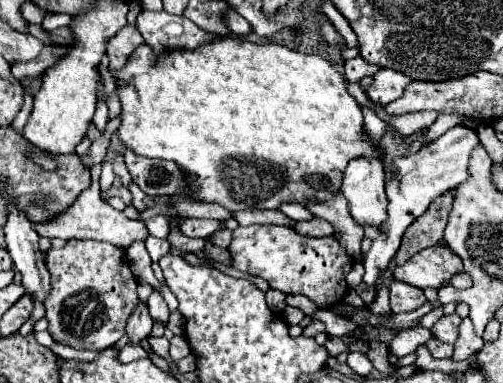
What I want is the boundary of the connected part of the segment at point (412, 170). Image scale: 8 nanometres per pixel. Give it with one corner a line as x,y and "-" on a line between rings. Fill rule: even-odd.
454,126
440,138
422,146
416,154
394,158
392,164
396,166
396,170
394,170
396,176
390,182
386,182
390,220
386,220
386,228
380,228
382,236
372,242
372,250
364,256
364,268
366,268
364,282
368,286
378,286
378,278
388,270
388,264
400,246
400,238
402,238
404,230
418,216
422,216
426,212
428,204
434,198
442,196
444,192
456,188
458,184
464,184
470,178
468,162
470,162
472,150
478,146
480,146
480,138
478,138
476,130
466,128
466,126

